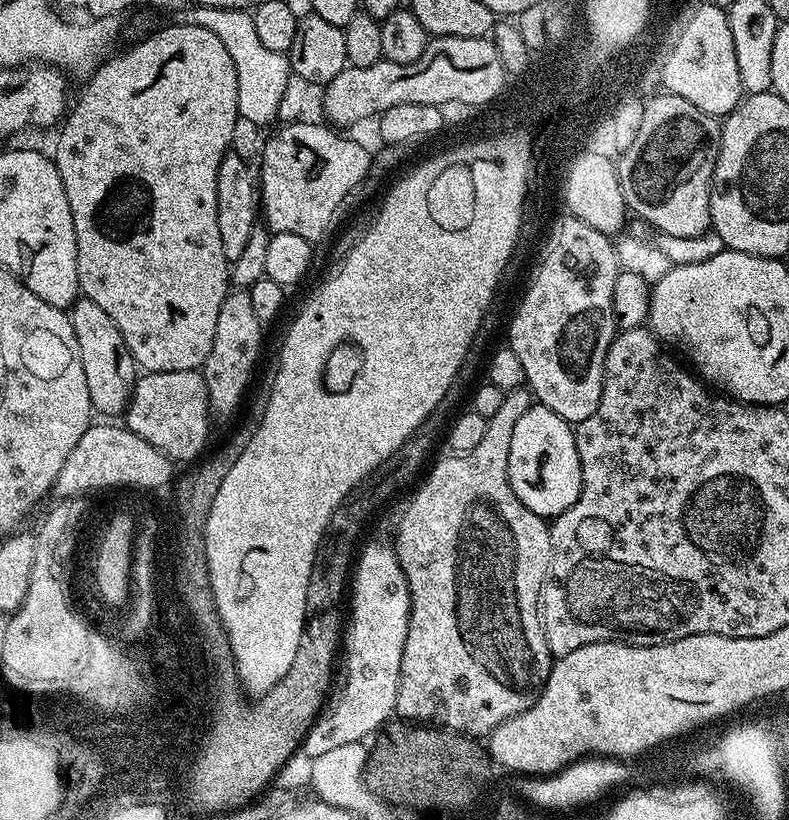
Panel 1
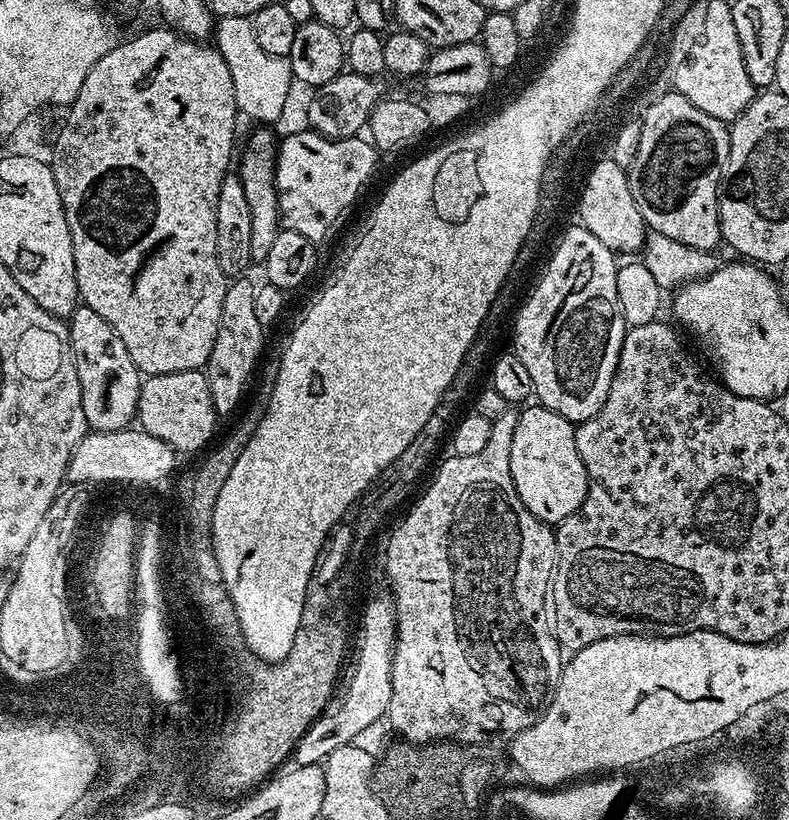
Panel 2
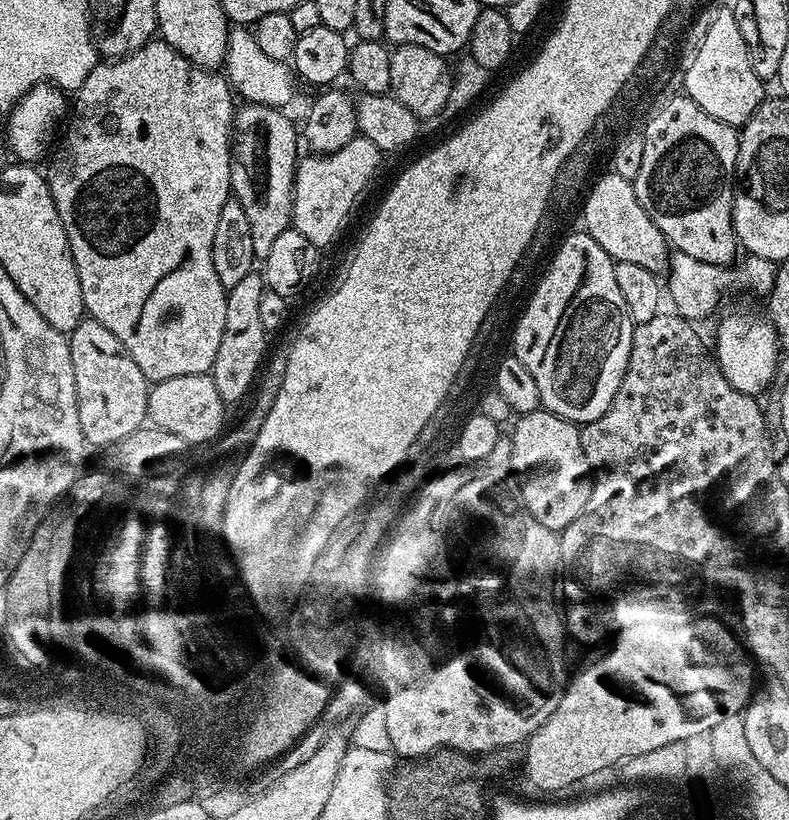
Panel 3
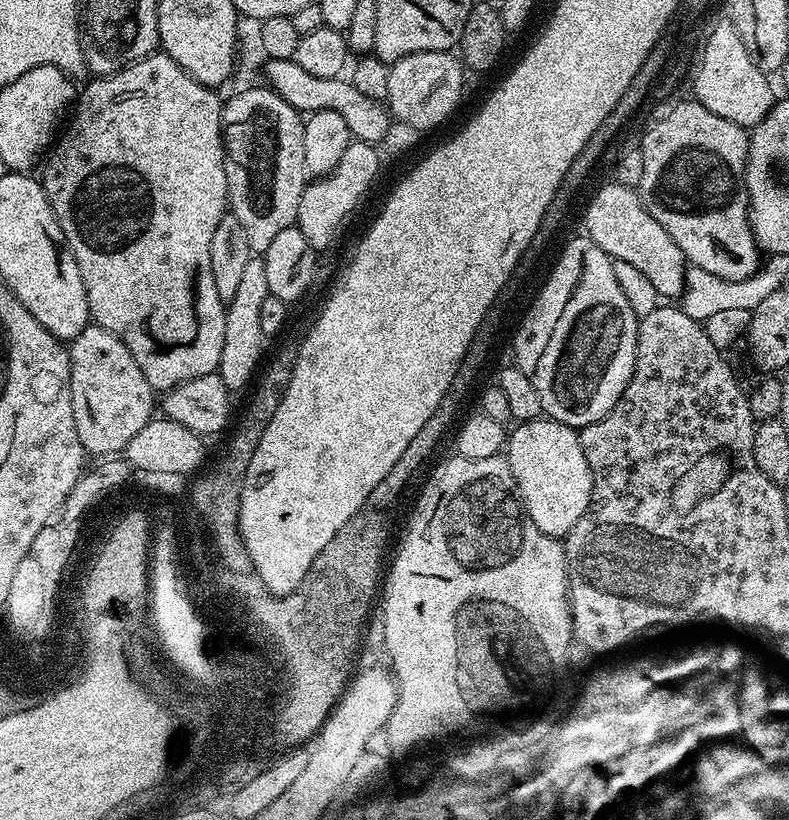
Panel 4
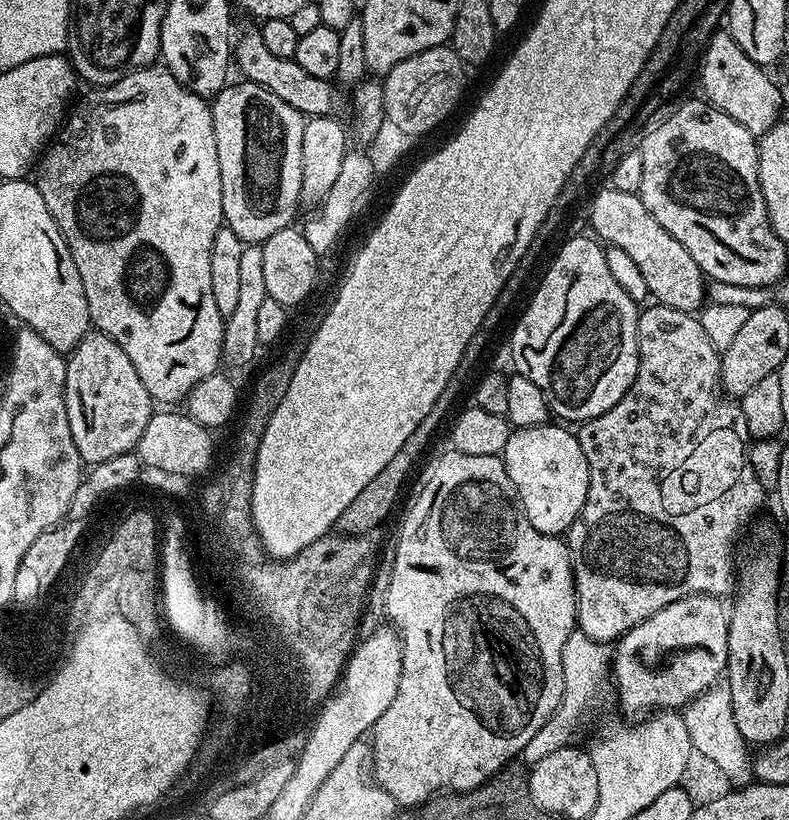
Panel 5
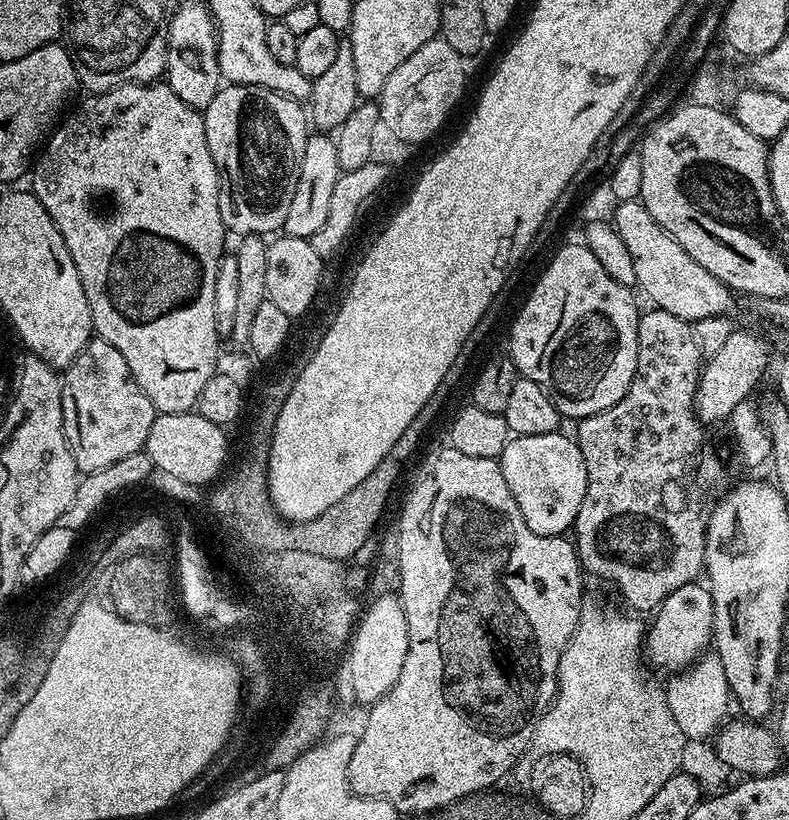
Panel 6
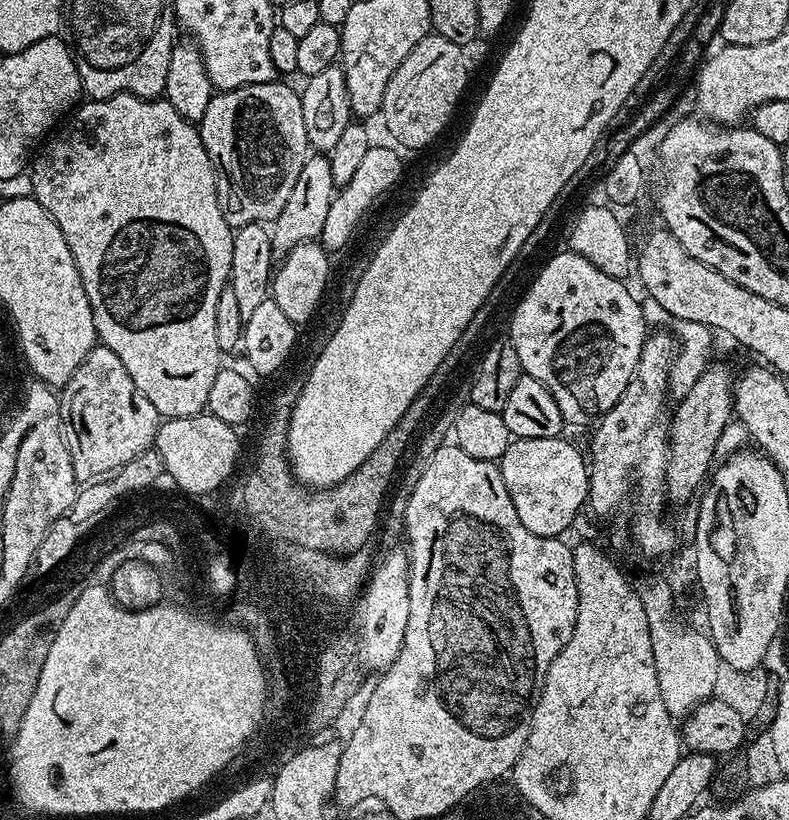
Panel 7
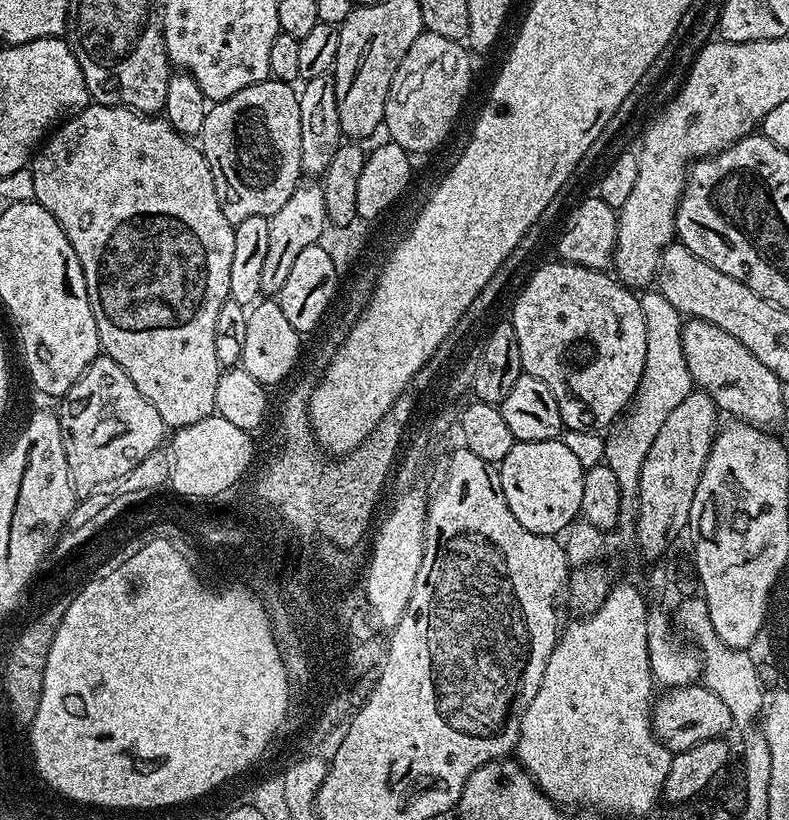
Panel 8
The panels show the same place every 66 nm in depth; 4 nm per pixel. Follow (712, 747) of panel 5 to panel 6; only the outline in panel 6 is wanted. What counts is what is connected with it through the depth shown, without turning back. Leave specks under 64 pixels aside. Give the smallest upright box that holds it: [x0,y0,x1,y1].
[666,654,730,741]

